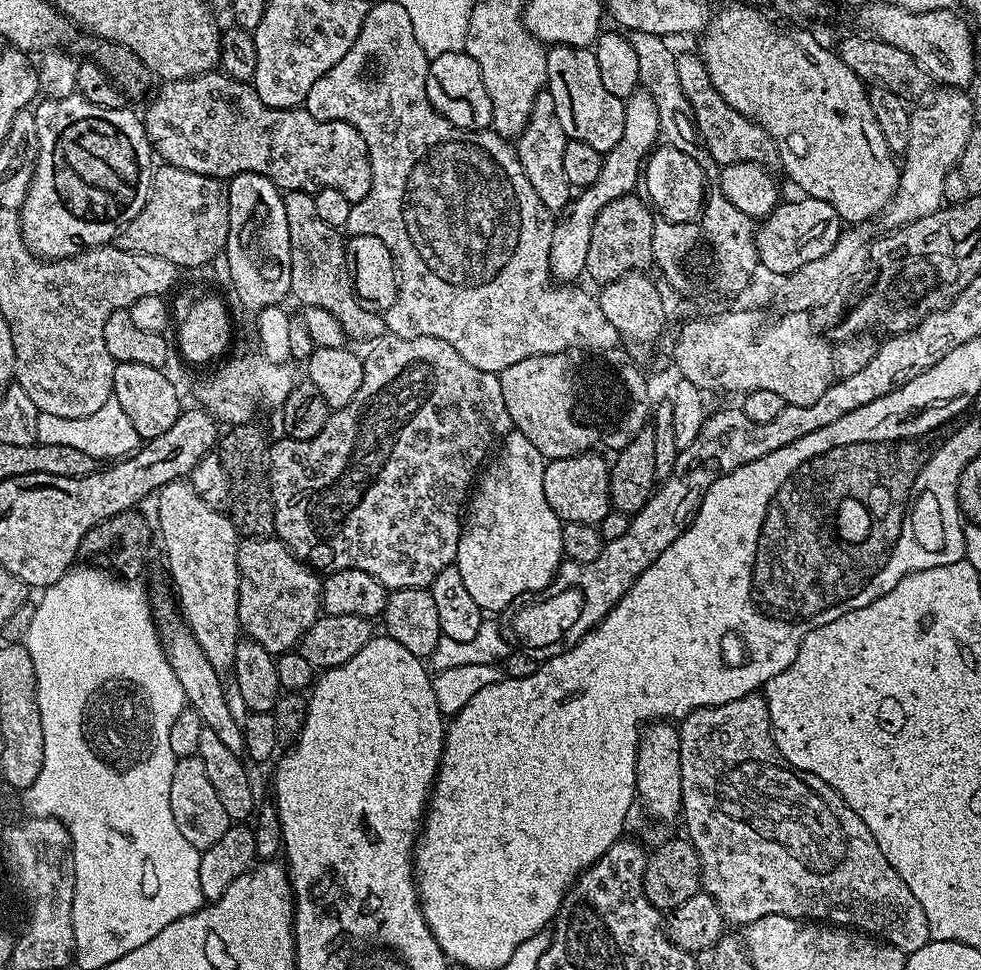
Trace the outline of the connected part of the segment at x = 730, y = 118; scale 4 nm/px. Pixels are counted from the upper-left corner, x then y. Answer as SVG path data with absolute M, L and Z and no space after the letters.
M695 51L676 52L676 65L678 66L678 83L682 86L682 94L686 94L686 102L690 102L692 121L696 123L696 131L708 153L712 155L717 165L737 164L738 162L754 162L772 166L777 163L776 144L766 134L762 126L758 126L750 118L738 114L714 90L708 81L706 66Z

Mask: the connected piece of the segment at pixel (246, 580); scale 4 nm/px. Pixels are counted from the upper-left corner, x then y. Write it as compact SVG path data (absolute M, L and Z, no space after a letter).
M275 538L241 539L238 574L238 618L243 635L266 646L273 654L293 651L316 617L321 615L321 577Z

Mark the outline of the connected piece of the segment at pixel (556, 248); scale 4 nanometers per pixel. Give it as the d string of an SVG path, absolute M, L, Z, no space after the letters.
M637 90L633 96L624 101L624 121L622 122L622 138L618 138L618 146L603 153L602 171L588 188L583 189L568 205L559 217L552 230L550 242L551 279L557 282L576 282L586 272L586 254L590 254L590 234L594 230L594 222L602 210L612 200L635 193L642 180L642 169L649 152L656 147L660 138L660 119L658 106L654 106L652 96L643 90Z

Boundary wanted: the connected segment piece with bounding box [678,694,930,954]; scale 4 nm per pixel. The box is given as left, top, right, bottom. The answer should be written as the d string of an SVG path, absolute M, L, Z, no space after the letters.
M753 694L743 696L734 702L726 702L722 706L710 706L709 708L693 707L694 710L685 718L679 721L680 729L680 769L682 770L682 821L688 827L687 839L692 841L694 850L698 850L700 859L700 883L703 891L714 898L714 902L720 907L725 921L729 925L740 924L747 926L753 924L758 918L767 916L789 916L795 920L805 922L827 922L832 926L843 926L849 930L855 930L861 934L867 934L873 938L879 938L883 943L891 944L893 948L901 948L904 953L917 952L926 946L930 939L928 935L928 923L926 914L910 894L910 886L898 878L894 866L886 862L886 854L878 850L878 842L874 842L874 834L866 830L866 822L846 806L846 802L831 788L822 778L818 778L809 772L798 770L782 758L778 746L772 737L770 726L770 714L768 704L764 701L763 695Z

